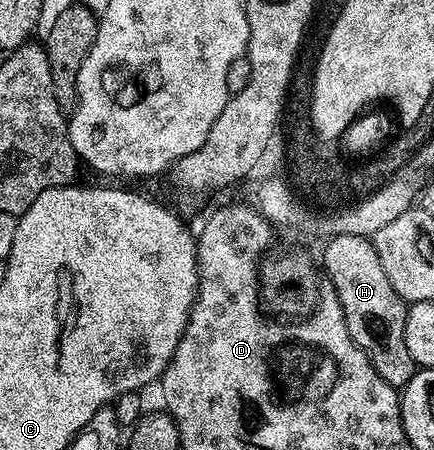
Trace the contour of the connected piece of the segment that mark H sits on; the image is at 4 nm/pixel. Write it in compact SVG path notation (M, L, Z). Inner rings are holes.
M336 236L325 243L320 266L328 277L344 308L344 324L348 324L348 336L368 356L372 368L388 384L404 387L412 380L416 365L405 344L405 318L408 303L401 298L388 281L388 275L376 256L376 248L370 238L360 236Z

